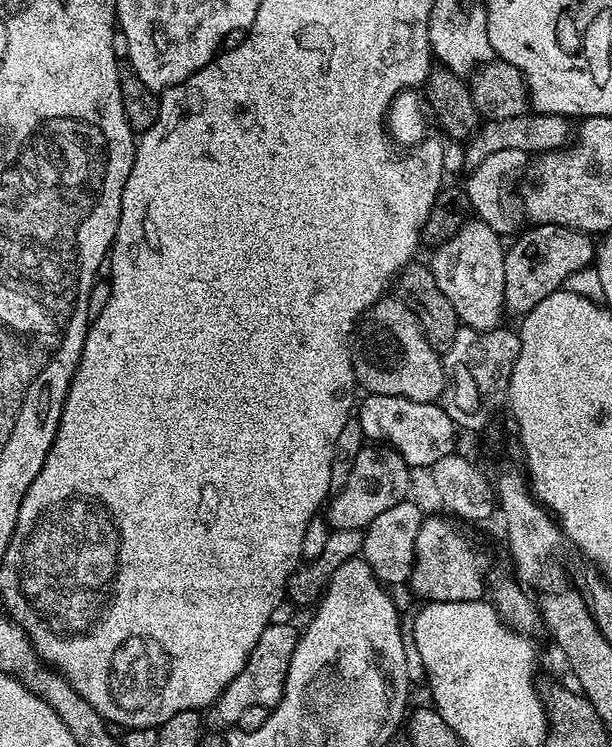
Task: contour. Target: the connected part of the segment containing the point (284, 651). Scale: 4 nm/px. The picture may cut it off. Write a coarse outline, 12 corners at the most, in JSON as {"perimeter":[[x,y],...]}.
{"perimeter":[[269,623],[212,705],[224,730],[250,706],[280,701],[298,639]]}

